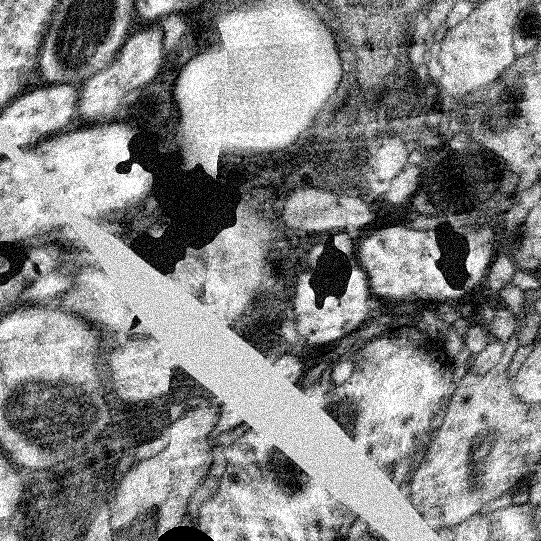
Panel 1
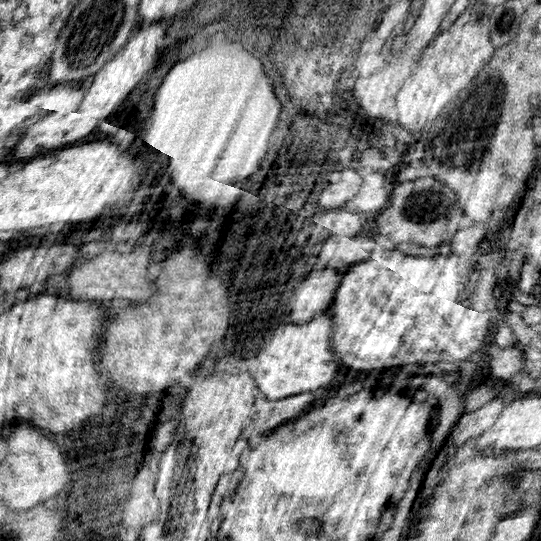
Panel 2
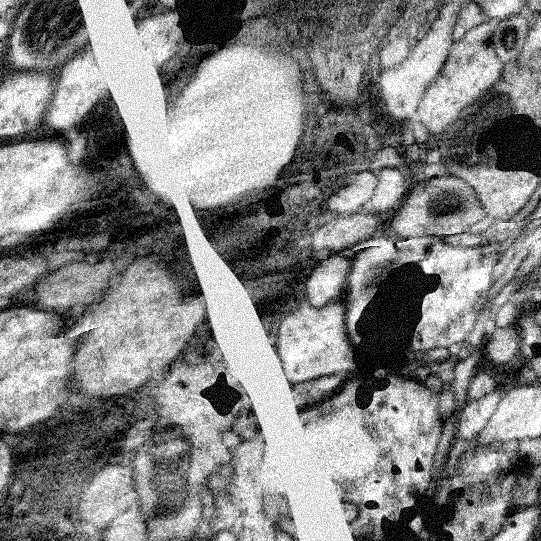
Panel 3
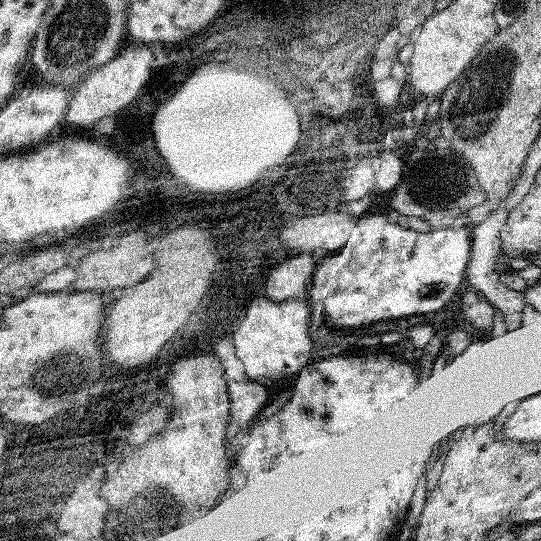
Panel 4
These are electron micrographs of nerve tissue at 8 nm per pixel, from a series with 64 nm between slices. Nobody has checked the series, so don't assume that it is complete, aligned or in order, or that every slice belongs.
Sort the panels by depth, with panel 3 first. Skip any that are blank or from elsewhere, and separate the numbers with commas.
3, 2, 4, 1

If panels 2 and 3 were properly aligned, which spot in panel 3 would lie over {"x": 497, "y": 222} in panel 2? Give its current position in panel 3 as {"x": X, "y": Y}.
{"x": 519, "y": 211}

